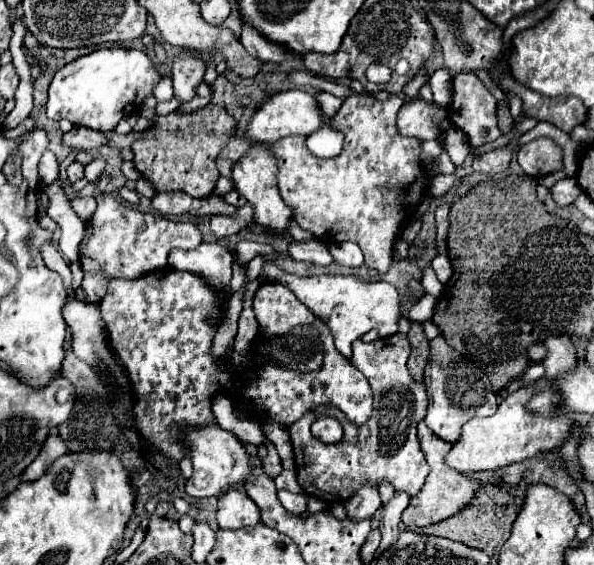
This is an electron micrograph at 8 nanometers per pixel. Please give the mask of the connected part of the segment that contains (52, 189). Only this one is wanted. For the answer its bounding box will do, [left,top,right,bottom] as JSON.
[44,182,86,260]

